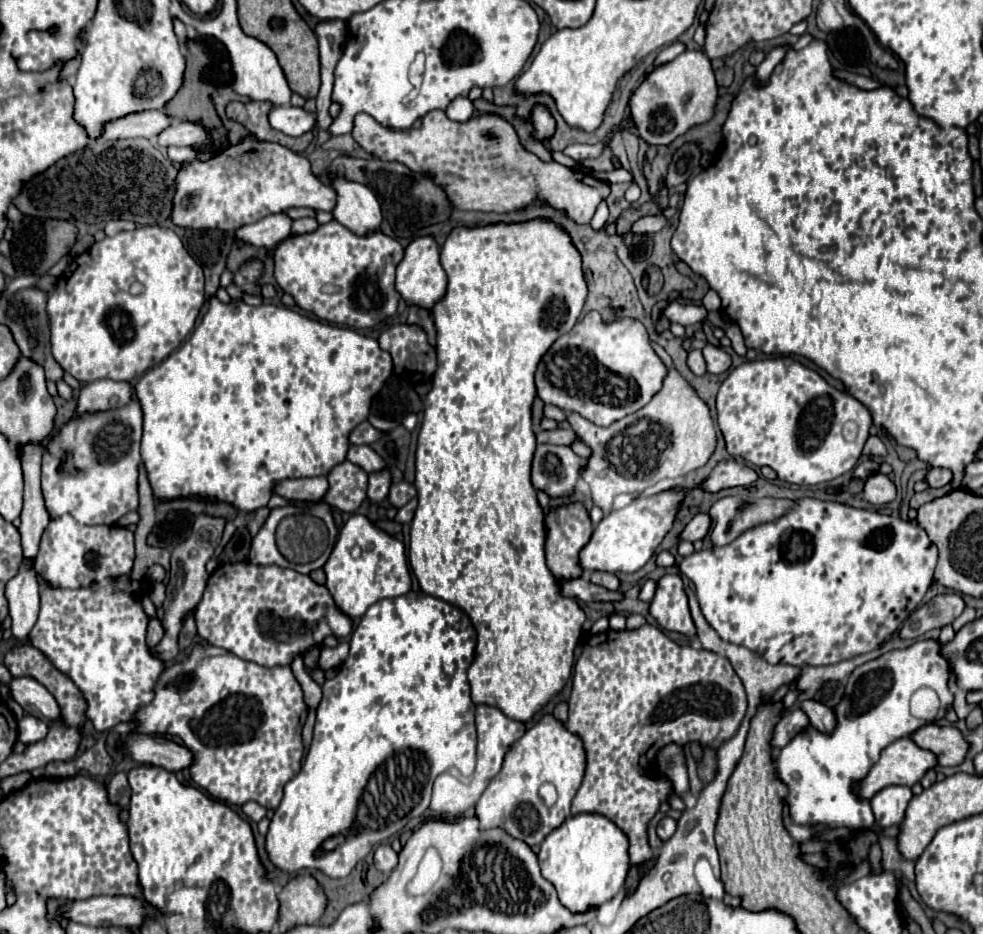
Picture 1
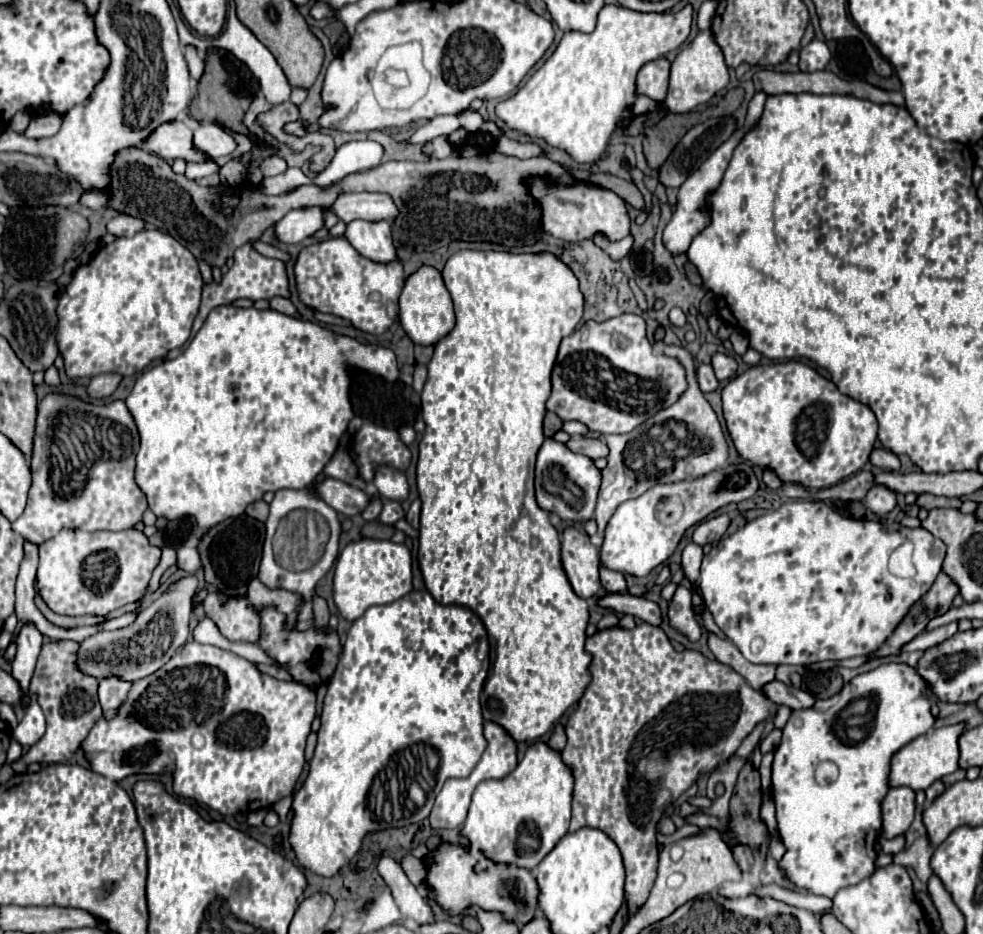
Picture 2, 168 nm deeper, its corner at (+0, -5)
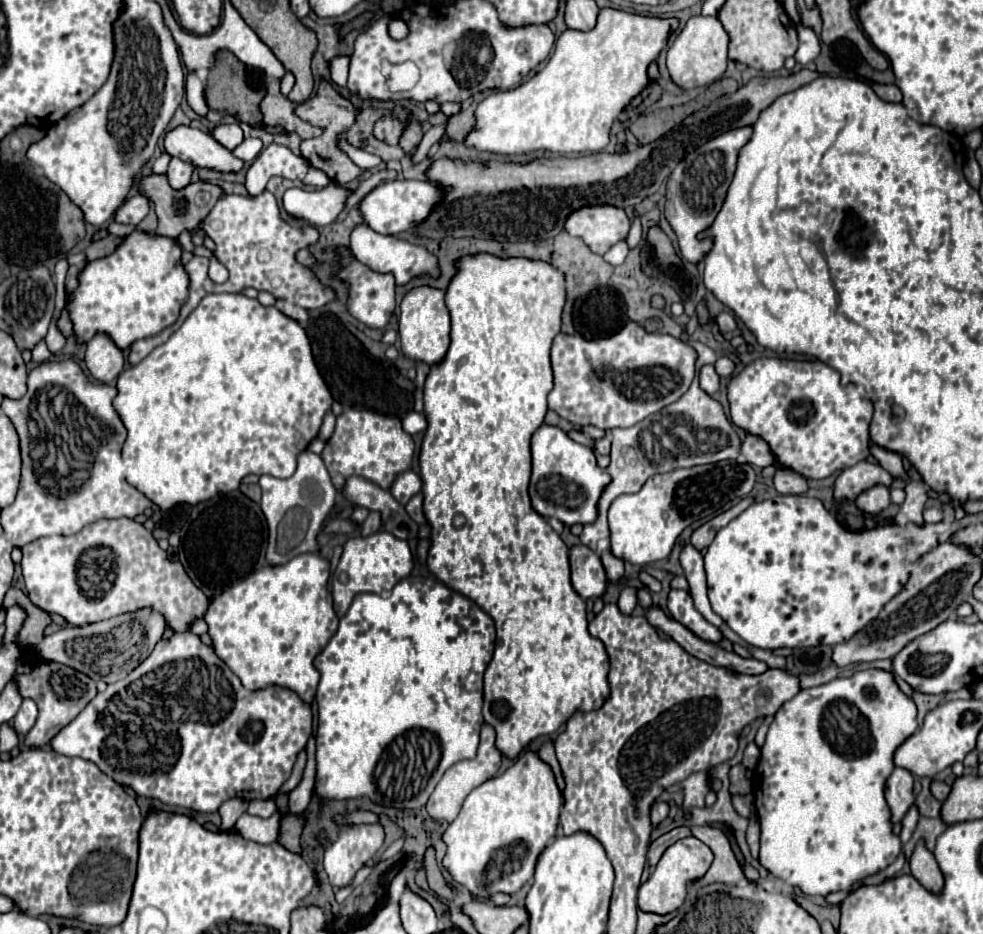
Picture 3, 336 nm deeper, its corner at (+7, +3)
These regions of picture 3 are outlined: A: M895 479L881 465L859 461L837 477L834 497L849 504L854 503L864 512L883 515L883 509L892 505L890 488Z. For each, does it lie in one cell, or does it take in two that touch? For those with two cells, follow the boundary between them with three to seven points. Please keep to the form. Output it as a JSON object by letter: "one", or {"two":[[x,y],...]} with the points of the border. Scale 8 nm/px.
{"A":{"two":[[889,488],[885,484],[875,484],[865,488],[854,499],[854,502]]}}

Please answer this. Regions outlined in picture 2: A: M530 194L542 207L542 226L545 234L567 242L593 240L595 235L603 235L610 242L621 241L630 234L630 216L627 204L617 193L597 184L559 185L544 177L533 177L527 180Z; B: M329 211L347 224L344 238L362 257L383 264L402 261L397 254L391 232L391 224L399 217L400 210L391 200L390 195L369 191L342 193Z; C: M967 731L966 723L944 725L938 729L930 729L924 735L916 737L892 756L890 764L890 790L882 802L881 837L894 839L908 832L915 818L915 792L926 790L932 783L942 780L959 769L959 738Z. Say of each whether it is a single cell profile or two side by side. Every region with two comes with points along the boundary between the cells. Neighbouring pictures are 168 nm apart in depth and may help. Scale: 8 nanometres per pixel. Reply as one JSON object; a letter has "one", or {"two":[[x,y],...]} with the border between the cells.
{"A":"one","B":{"two":[[347,224],[355,219],[368,221],[386,220],[390,224]]},"C":{"two":[[890,788],[892,786],[904,785],[914,792]]}}

